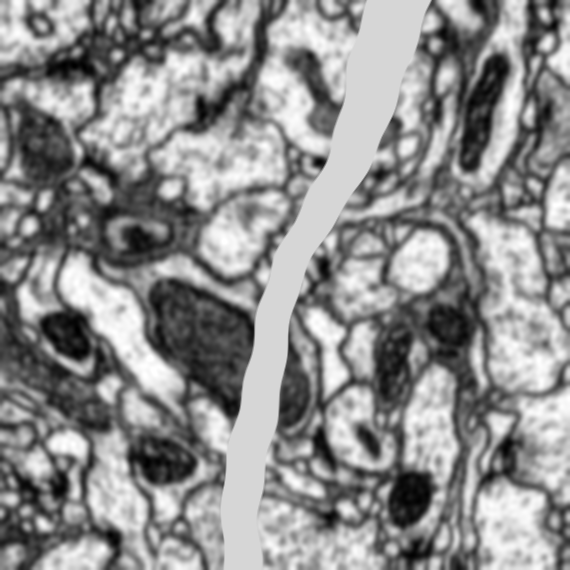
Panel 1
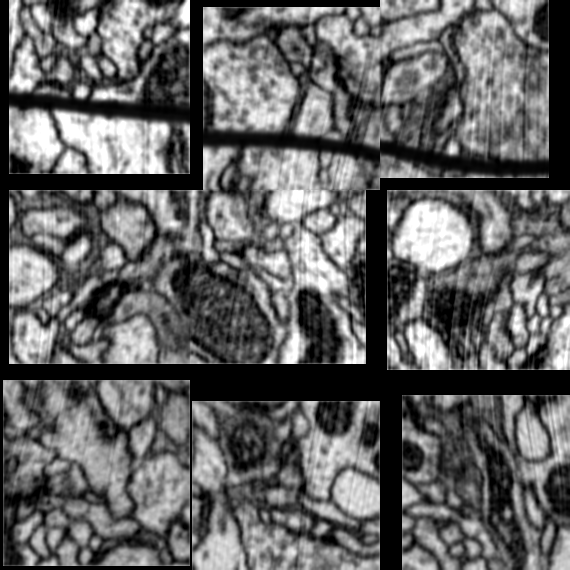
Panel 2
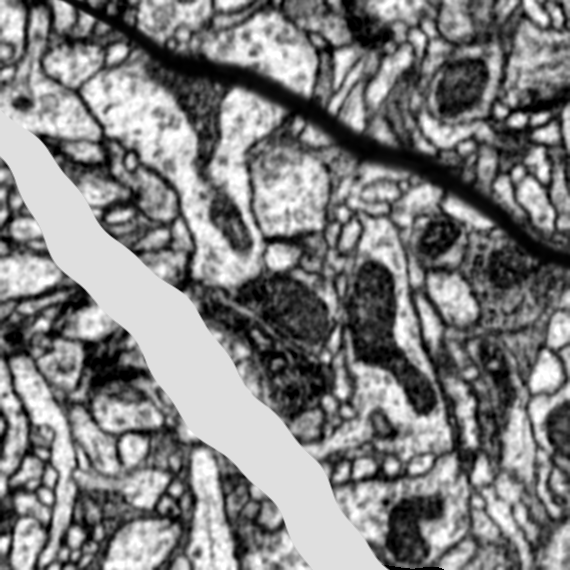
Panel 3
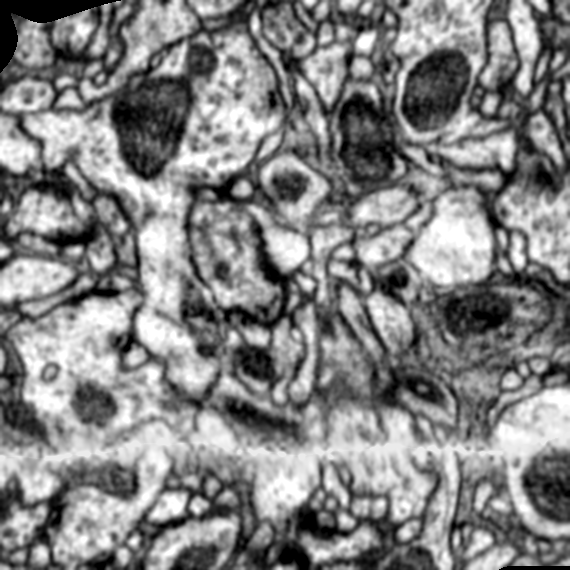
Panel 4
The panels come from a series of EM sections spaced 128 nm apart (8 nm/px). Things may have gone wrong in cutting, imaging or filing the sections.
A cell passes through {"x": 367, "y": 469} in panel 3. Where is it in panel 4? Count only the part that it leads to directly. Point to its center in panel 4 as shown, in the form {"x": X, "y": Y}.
{"x": 345, "y": 523}

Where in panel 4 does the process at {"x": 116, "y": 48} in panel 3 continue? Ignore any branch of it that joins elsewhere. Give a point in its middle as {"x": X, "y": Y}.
{"x": 70, "y": 99}

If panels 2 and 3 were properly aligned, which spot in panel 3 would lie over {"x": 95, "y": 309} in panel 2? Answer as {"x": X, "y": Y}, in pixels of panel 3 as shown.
{"x": 75, "y": 315}

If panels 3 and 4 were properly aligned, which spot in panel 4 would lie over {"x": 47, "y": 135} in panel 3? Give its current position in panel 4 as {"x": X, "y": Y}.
{"x": 0, "y": 166}

